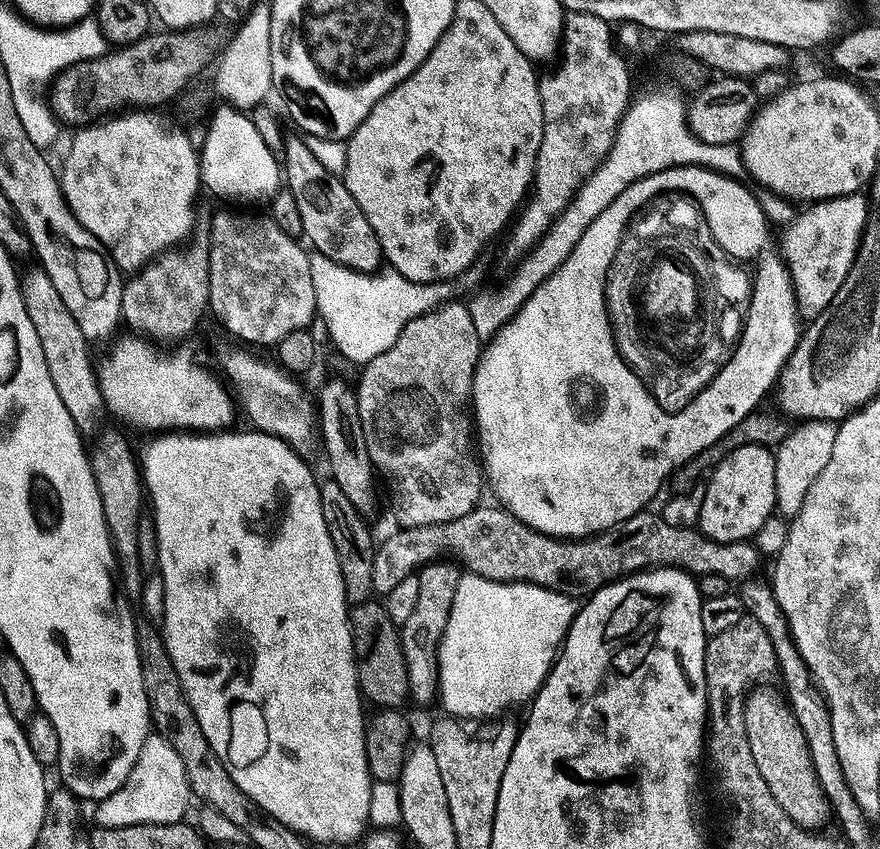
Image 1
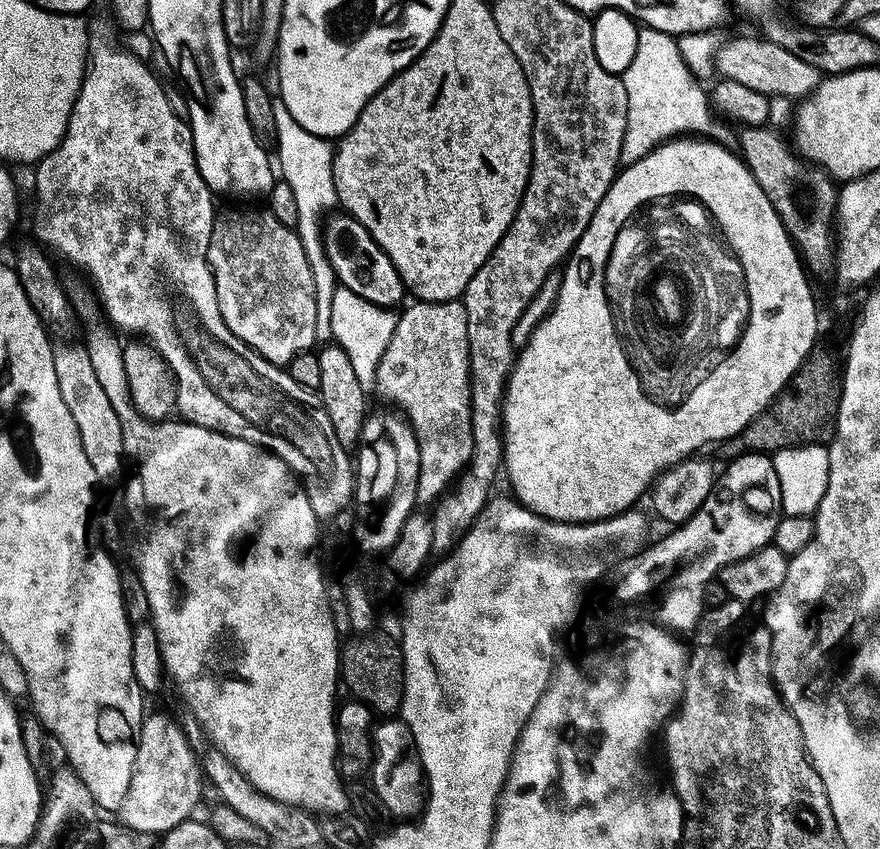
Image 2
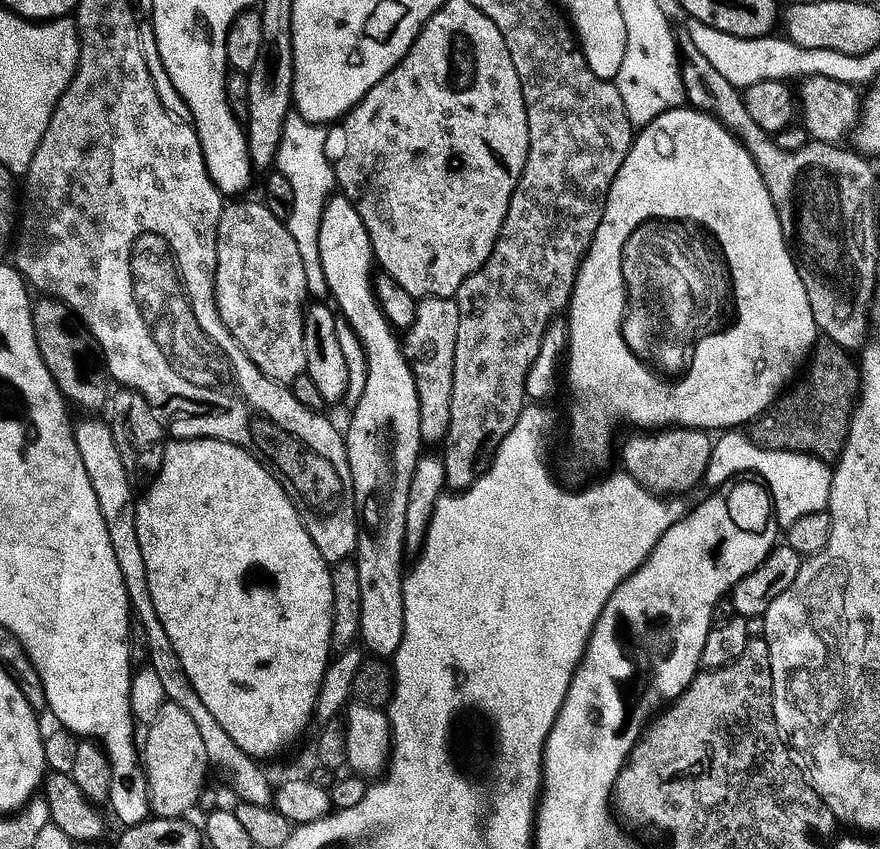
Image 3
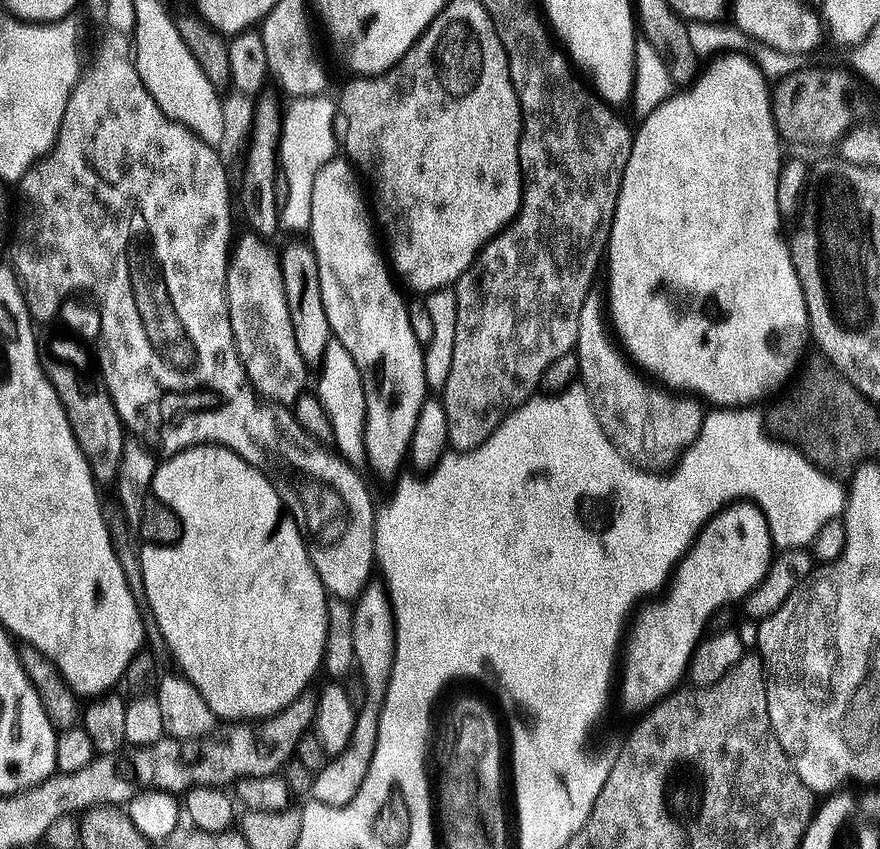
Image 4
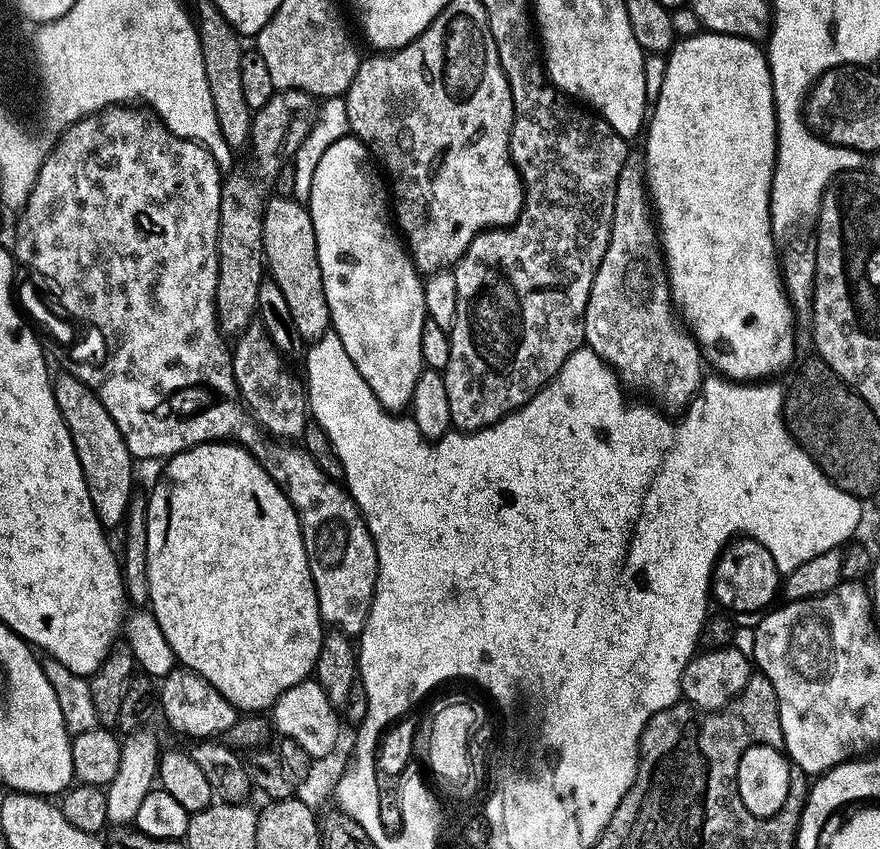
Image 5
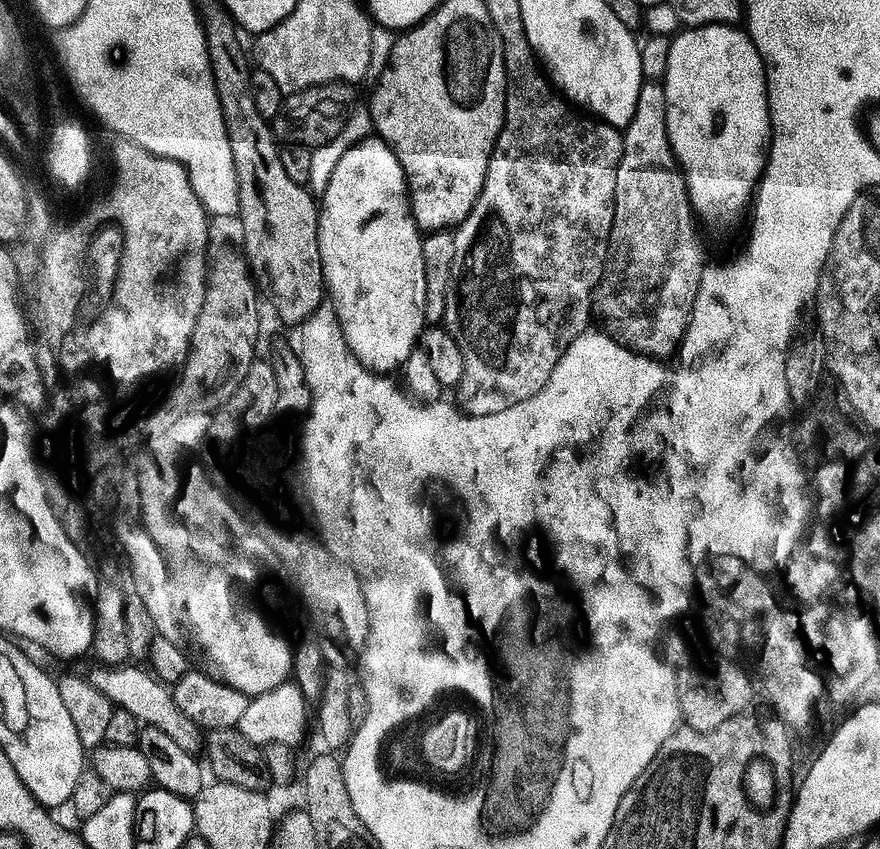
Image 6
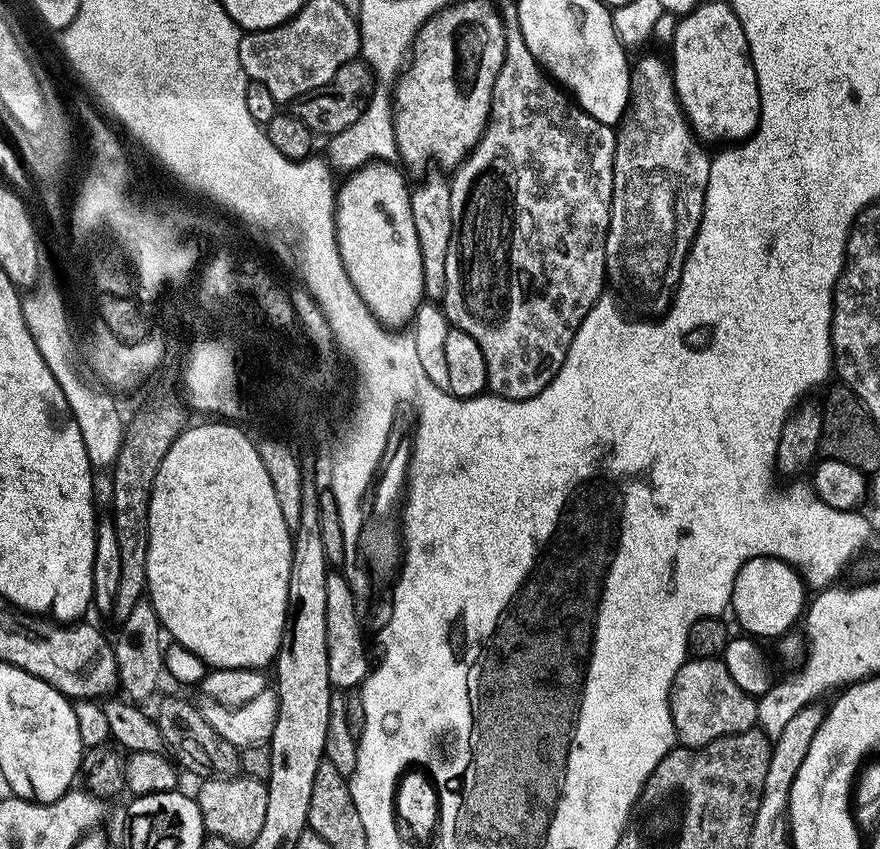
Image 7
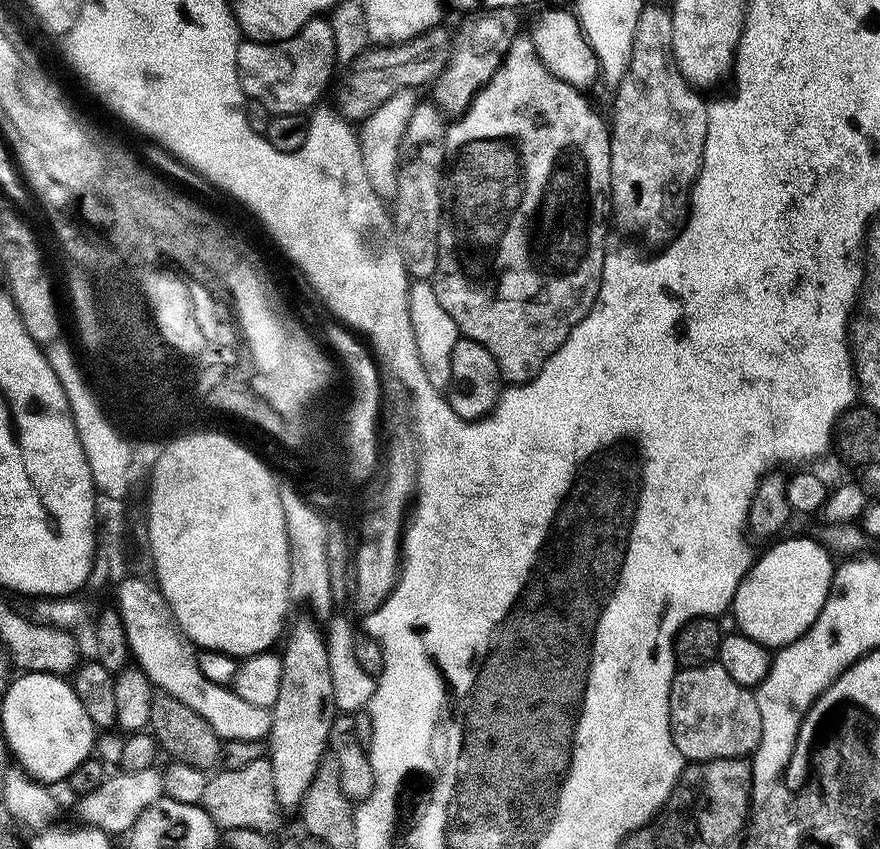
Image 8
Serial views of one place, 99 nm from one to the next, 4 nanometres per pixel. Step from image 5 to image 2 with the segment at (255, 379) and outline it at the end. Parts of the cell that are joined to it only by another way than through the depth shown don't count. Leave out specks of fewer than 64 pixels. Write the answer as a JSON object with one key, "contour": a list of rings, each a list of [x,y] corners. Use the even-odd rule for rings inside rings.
{"contour":[[[268,210],[263,212],[224,212],[217,215],[214,222],[214,234],[210,238],[210,250],[208,251],[208,265],[214,278],[214,286],[218,290],[218,306],[222,310],[222,318],[226,326],[230,326],[232,333],[246,346],[250,346],[262,358],[266,358],[271,364],[287,366],[300,356],[311,353],[317,347],[316,327],[318,326],[318,302],[314,290],[314,274],[310,270],[310,262],[306,258],[306,250],[300,241],[299,232],[287,228]]]}

